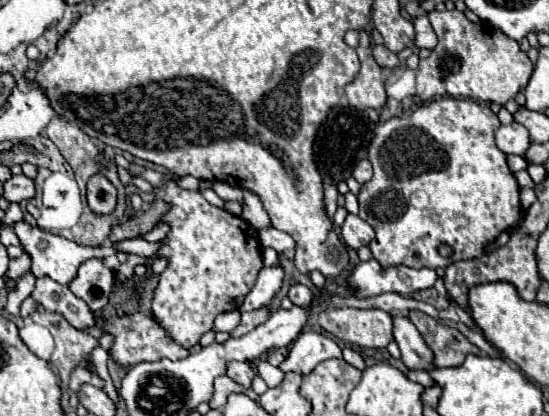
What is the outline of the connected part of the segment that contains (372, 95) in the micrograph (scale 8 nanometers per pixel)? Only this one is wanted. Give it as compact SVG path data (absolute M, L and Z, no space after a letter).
M367 57L361 63L357 77L345 85L345 95L349 105L357 109L381 109L385 105L387 95L383 87L383 69L373 57Z

